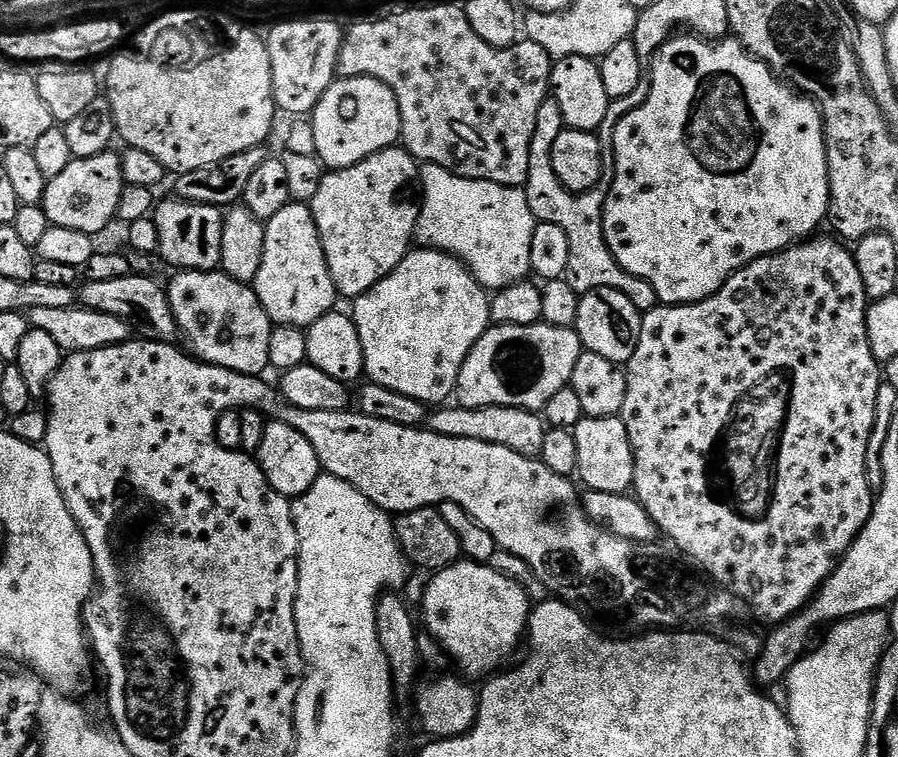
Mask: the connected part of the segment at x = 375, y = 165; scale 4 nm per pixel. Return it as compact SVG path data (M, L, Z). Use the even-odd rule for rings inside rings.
M393 146L382 150L378 154L374 154L370 158L366 158L362 162L358 162L349 168L337 168L329 171L322 178L322 182L318 186L318 194L314 194L314 198L310 201L310 207L314 214L314 222L318 226L318 234L320 241L324 247L324 257L328 263L328 273L332 275L332 281L336 287L337 293L341 297L349 296L355 298L360 296L366 290L370 290L382 278L386 278L398 266L398 262L402 262L402 258L408 255L410 249L414 244L414 237L416 235L416 223L420 217L420 201L418 199L417 181L420 178L420 168L418 162L408 152L408 149L403 146Z

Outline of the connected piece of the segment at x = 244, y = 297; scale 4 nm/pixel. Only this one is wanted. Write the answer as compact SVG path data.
M180 270L175 275L166 284L166 291L179 335L188 339L187 351L203 363L263 377L269 371L270 334L274 325L260 305L255 287L230 278L223 270Z

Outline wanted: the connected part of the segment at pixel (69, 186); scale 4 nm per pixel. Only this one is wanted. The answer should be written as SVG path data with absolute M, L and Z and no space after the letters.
M109 150L98 154L94 158L85 160L72 159L70 166L58 174L58 178L48 181L44 191L44 203L42 205L44 213L48 216L49 225L66 230L78 230L85 232L86 235L95 237L96 232L100 232L108 223L116 220L118 210L118 198L122 198L122 190L126 187L122 178L120 156L115 151Z

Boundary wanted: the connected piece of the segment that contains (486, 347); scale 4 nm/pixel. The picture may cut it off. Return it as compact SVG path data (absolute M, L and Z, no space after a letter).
M543 322L530 326L497 324L489 327L488 331L482 334L482 338L478 338L466 362L462 362L462 370L458 374L454 393L455 399L462 408L502 406L503 408L521 408L537 414L543 413L546 402L550 402L550 398L554 398L558 390L571 385L574 366L578 366L578 358L583 351L585 351L584 343L580 341L575 327L562 328Z

